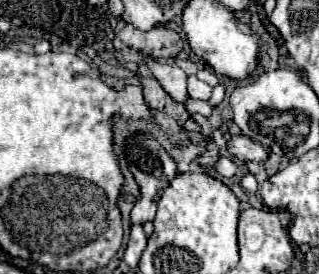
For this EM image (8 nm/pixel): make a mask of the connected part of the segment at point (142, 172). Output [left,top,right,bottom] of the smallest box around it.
[126,134,178,224]

